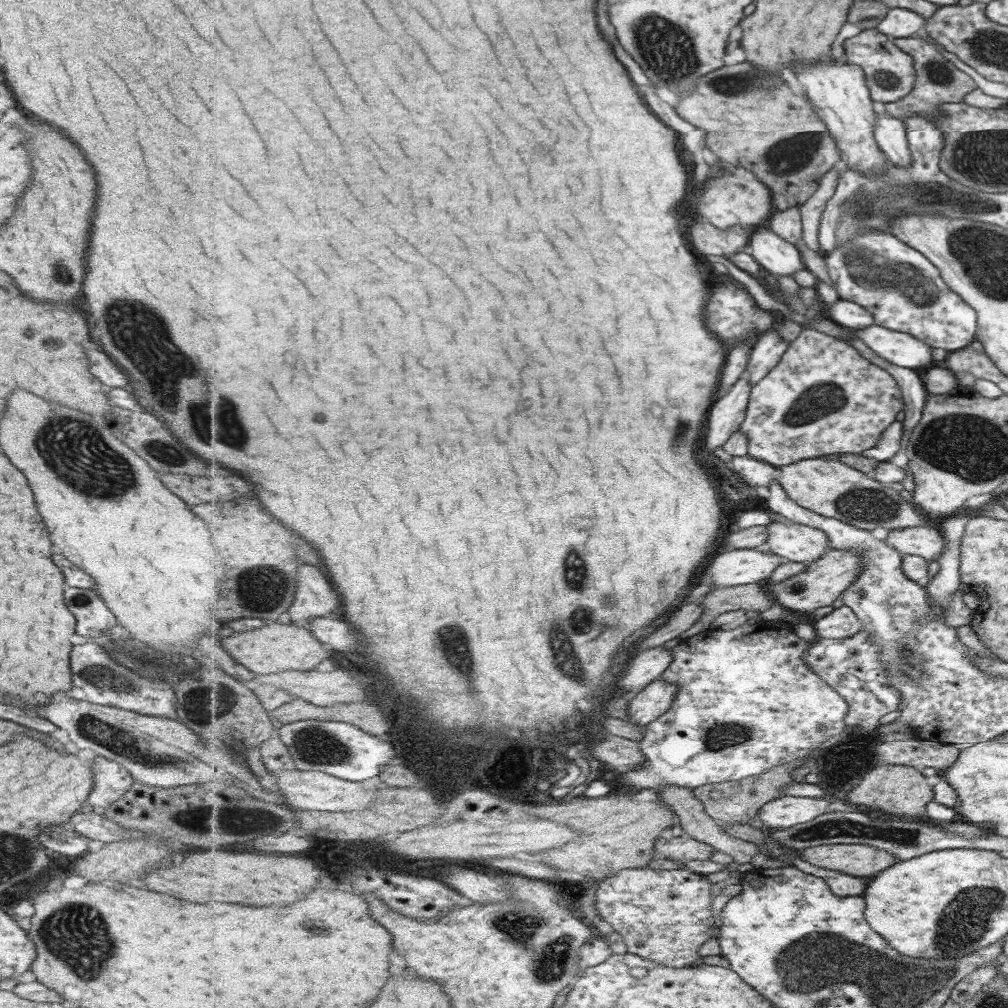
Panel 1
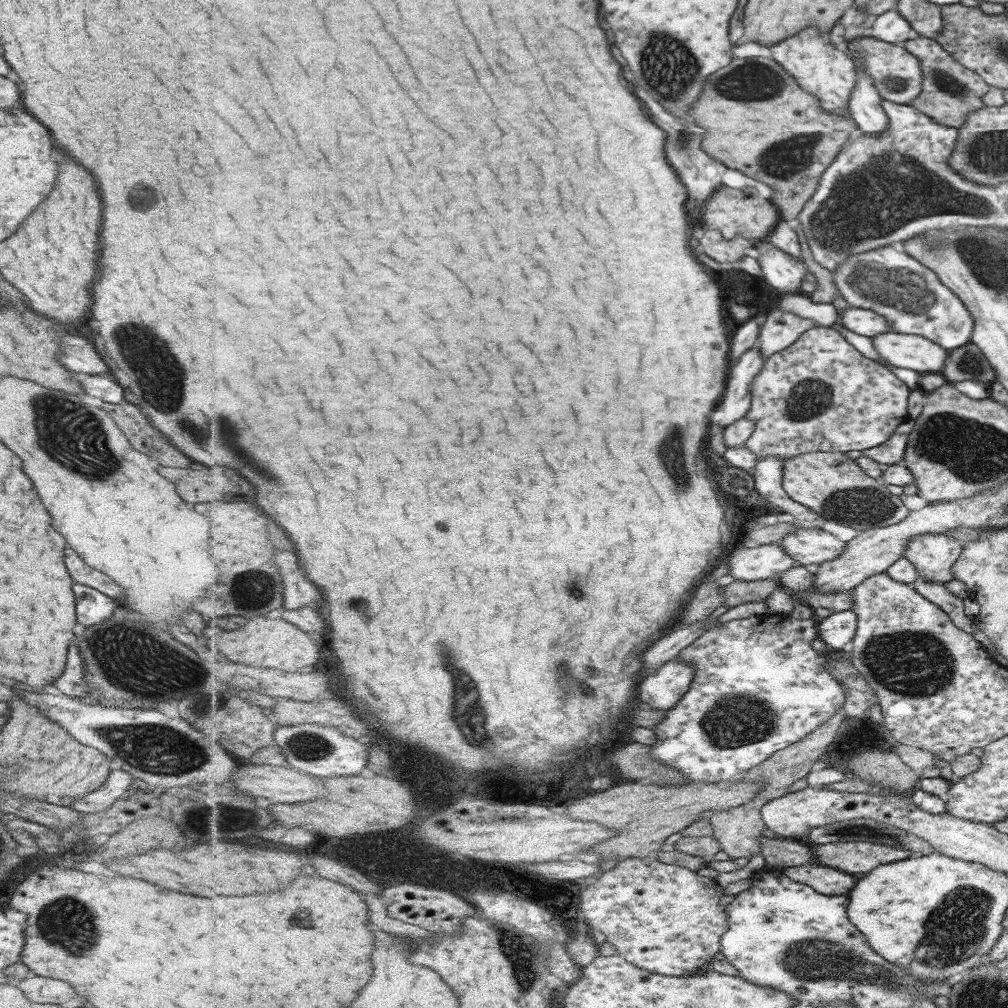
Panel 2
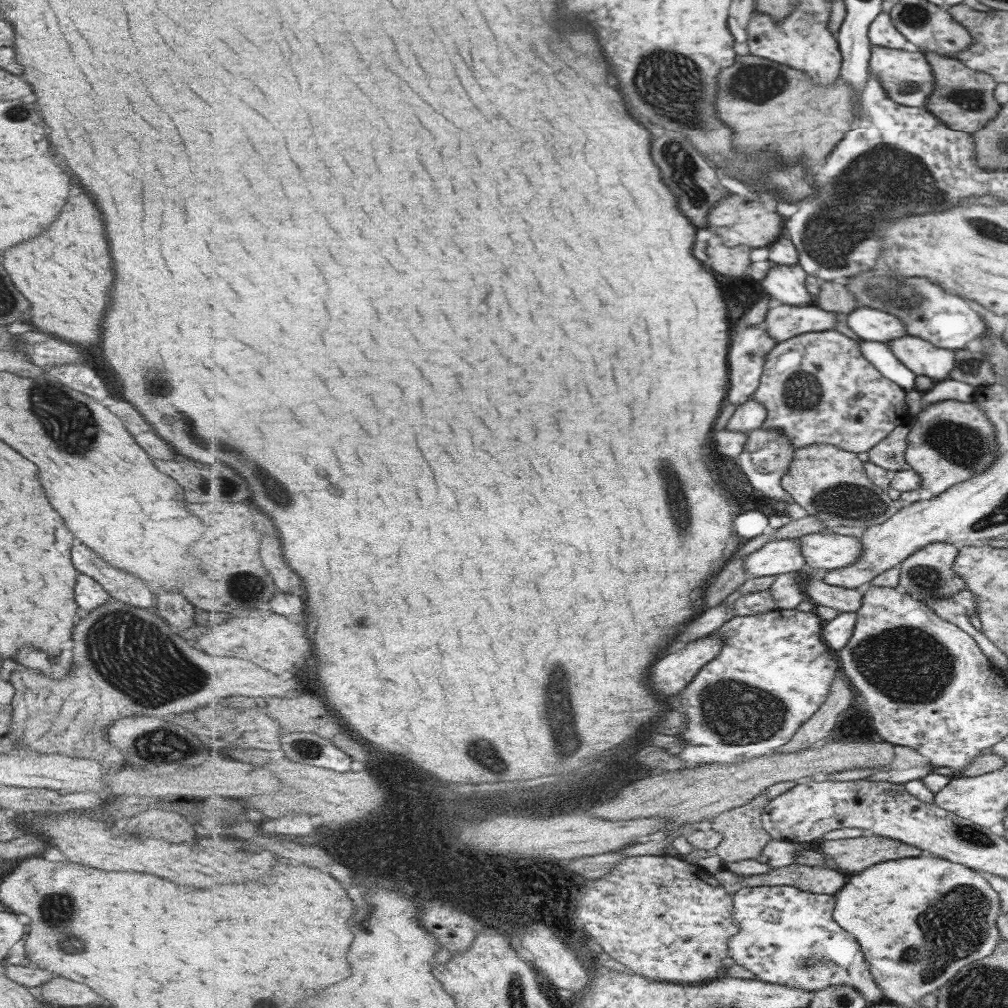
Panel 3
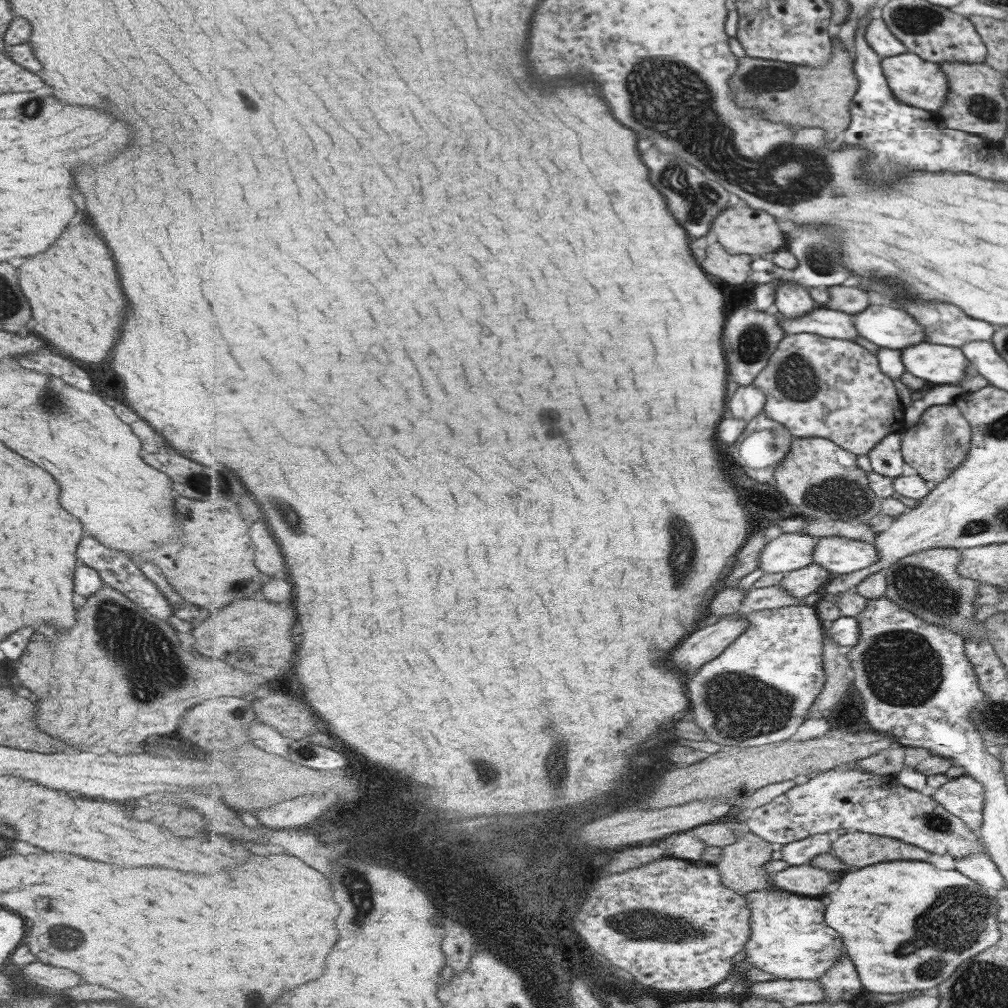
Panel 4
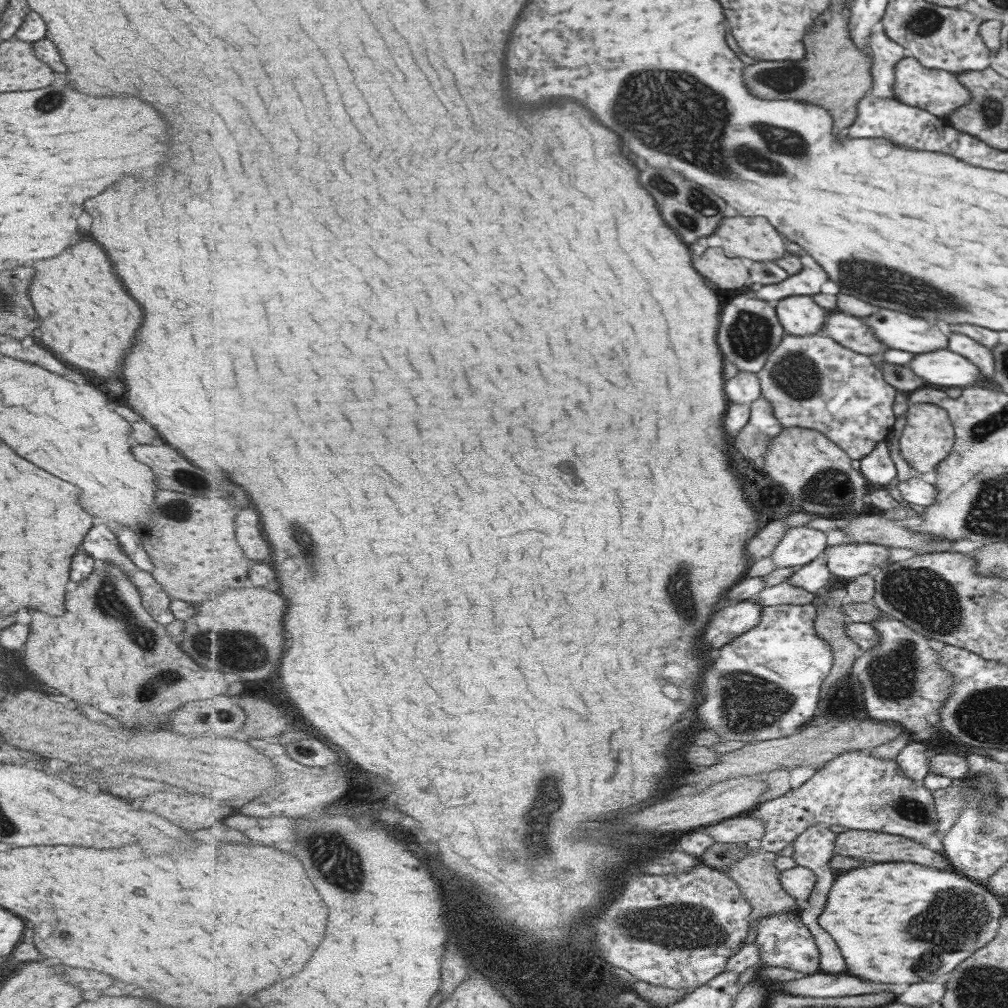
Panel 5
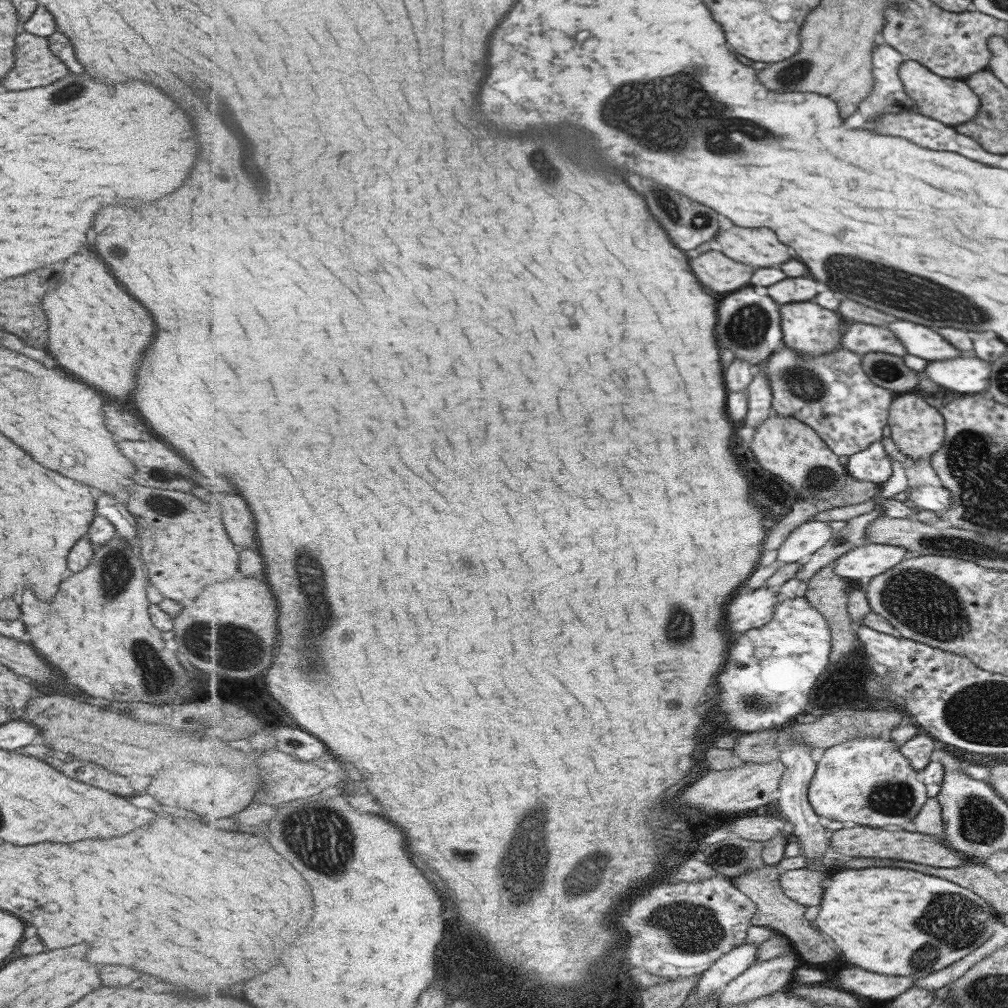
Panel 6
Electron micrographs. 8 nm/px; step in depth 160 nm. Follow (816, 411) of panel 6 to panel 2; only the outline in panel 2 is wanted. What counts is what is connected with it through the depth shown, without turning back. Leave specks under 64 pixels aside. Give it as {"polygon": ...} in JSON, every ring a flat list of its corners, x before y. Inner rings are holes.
{"polygon":[[815,326,804,332,789,348,766,359,761,374,753,380,752,407,747,417,757,422,755,433,745,445,758,456,778,457,783,461,805,453,867,450,883,444,897,424,903,424,903,418,907,416,907,394,909,390,905,383,887,367,865,358,837,329],[807,380,835,386,835,394,841,402,841,412,837,414,839,420,831,420,831,426,821,426,821,430,807,430,807,420,793,420,787,416,793,388]]}

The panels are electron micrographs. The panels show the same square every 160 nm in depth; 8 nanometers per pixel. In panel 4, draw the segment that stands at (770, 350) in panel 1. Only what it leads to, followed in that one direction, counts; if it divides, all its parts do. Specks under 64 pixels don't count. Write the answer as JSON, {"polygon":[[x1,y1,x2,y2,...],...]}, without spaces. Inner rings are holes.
{"polygon":[[819,306,810,313,794,319,783,316,780,326,788,335,808,332,827,338,852,341,860,336,854,323,854,315,825,306]]}

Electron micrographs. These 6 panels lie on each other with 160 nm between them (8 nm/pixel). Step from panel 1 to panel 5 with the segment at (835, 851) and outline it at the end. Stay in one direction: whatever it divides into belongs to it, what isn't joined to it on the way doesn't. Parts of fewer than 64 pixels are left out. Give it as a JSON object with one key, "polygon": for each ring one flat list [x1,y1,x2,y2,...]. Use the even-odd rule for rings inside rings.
{"polygon":[[848,829,838,834,835,850,871,862,917,862,941,870,949,869,948,860,941,854,931,852,913,840,875,831]]}

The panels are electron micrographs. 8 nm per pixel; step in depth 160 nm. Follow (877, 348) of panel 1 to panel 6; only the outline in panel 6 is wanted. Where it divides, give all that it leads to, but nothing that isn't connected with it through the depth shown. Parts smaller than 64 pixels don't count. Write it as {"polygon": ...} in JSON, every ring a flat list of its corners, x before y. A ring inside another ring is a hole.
{"polygon":[[974,356,929,362,923,370,929,381,955,394,982,394,987,389,989,364]]}

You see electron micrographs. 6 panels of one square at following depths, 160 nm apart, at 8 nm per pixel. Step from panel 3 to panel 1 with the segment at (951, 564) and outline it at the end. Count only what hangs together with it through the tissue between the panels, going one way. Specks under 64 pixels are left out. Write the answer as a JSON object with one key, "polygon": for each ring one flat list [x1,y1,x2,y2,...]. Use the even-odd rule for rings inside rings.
{"polygon":[[916,526,891,529,884,541,902,555,924,558,927,562,936,560,943,553,945,540,932,527]]}

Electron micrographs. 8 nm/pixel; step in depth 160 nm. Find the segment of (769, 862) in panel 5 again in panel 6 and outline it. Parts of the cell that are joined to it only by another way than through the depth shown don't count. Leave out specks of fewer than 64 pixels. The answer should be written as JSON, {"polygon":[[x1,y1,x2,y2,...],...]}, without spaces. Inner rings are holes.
{"polygon":[[765,864,757,870,749,871,734,879,735,884,757,904,757,915,753,916,751,923,755,926,771,927,785,936,792,947,799,952,804,963,831,964,839,960,835,944,823,940,823,934,819,934,817,928,813,927,807,918,804,918,807,906,801,905,785,894,780,876,779,868]]}

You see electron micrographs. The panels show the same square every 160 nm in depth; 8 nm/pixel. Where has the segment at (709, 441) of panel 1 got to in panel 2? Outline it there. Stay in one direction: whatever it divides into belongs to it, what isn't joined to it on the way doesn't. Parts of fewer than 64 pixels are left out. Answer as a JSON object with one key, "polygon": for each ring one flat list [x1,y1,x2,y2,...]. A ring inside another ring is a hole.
{"polygon":[[760,341,749,349,749,352,737,360,737,364,730,368,729,383,724,391,721,404,712,412,711,423,714,428,725,428,735,424,739,419,747,417,752,407,753,380,761,374,766,359,760,349]]}

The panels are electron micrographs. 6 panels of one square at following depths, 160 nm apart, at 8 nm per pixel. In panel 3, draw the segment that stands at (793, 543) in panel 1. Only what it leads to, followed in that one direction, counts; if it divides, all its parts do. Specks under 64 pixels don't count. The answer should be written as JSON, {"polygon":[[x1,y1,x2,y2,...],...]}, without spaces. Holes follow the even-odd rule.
{"polygon":[[832,532,808,534,798,538,807,565,827,570,851,566,862,557,860,539]]}

